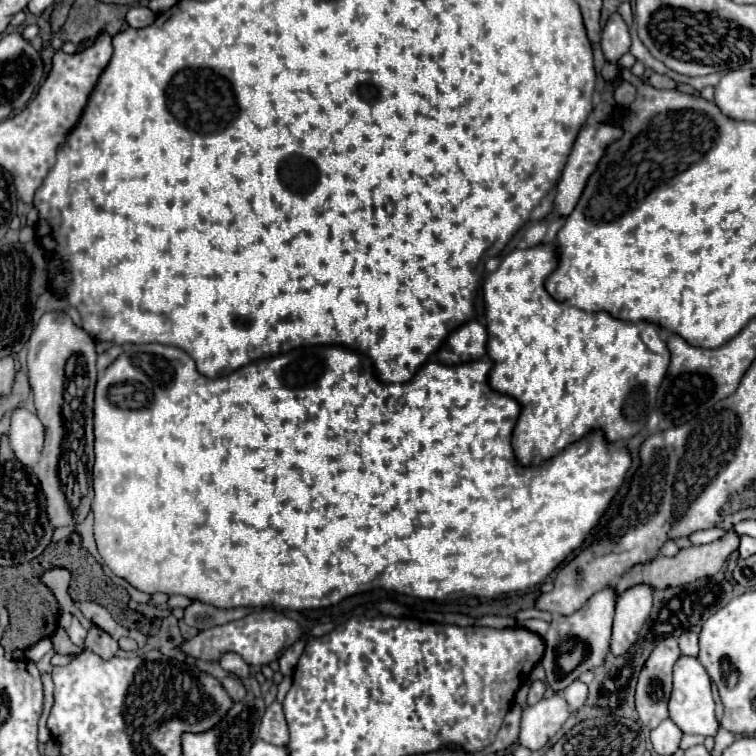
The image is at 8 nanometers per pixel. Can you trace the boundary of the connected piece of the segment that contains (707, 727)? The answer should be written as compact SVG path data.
M682 655L676 665L674 665L674 687L672 687L672 697L668 703L668 713L670 719L680 727L682 733L688 735L716 735L718 731L718 721L714 715L714 697L710 689L710 679L706 669L696 657L686 657Z

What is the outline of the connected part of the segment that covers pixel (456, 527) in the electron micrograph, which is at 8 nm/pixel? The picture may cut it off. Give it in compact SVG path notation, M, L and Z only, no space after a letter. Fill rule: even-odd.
M150 343L150 345L126 345L124 353L108 365L104 375L96 383L96 397L94 397L94 455L96 463L92 469L94 475L94 501L92 501L92 513L94 513L94 539L100 557L104 563L112 569L114 575L126 579L132 587L138 591L144 591L148 595L152 593L166 593L166 595L184 595L192 601L202 601L208 605L214 605L218 609L236 609L236 607L282 607L282 609L292 609L292 611L308 611L308 609L322 609L330 605L338 605L346 597L352 597L356 593L366 593L372 589L386 589L386 591L396 591L420 599L458 599L458 597L496 597L502 593L510 591L526 591L538 583L542 583L552 569L556 569L576 547L582 545L584 537L590 533L590 529L600 521L602 513L610 505L612 497L620 489L626 469L630 467L630 455L624 447L610 447L600 431L594 431L580 441L572 443L566 447L562 453L558 453L554 459L544 461L538 467L518 467L514 461L514 453L510 447L510 435L516 423L516 417L520 413L518 403L508 397L500 395L490 389L488 385L488 371L490 371L490 361L472 361L468 365L442 365L442 363L426 363L416 375L406 381L406 383L380 383L374 377L372 363L370 359L356 351L348 351L344 347L326 347L326 345L316 345L316 347L300 347L296 351L290 351L288 355L278 355L278 357L268 357L260 359L256 363L250 363L246 367L236 369L234 373L218 379L208 379L196 371L196 365L188 353L184 353L178 347L172 345L160 345L160 343Z

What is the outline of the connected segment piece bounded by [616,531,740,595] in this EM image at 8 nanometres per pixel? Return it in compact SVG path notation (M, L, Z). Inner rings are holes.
M728 533L722 539L708 543L708 545L692 545L688 549L682 549L676 557L664 557L658 555L652 563L648 565L636 565L630 571L626 571L620 581L616 583L616 595L622 595L626 589L630 589L632 585L648 585L652 589L668 589L668 587L684 587L688 583L698 581L700 577L710 577L714 573L720 571L720 567L724 565L724 561L738 549L738 541L740 537L736 533Z

